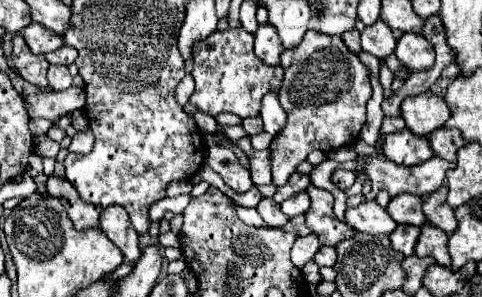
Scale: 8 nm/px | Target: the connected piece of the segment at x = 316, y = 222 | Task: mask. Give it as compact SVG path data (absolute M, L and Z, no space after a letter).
M309 186L305 190L311 198L311 210L305 212L307 218L307 228L319 236L321 244L329 244L335 246L337 242L341 242L343 238L351 238L353 230L345 224L341 224L335 214L333 214L333 194L329 190L317 188L317 186Z

